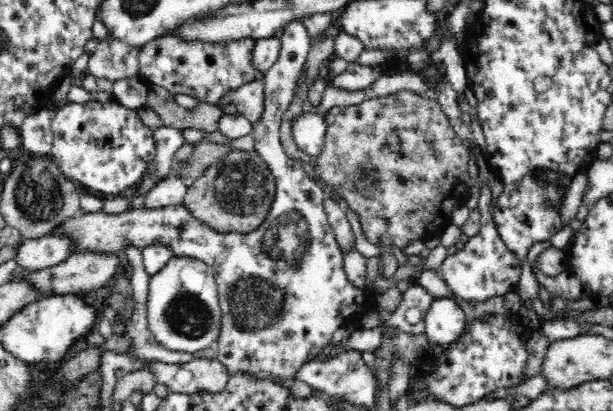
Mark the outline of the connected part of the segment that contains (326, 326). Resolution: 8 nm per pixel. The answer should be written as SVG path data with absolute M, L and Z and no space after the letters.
M300 19L289 21L277 34L279 53L276 62L265 73L265 114L263 119L252 127L255 138L254 152L262 159L274 176L275 197L265 221L251 233L221 233L195 219L184 205L161 207L159 209L126 210L119 215L105 212L89 212L73 216L60 223L50 231L51 236L71 242L71 253L99 253L105 256L119 257L124 262L127 249L139 250L150 246L169 248L175 256L200 259L209 264L215 272L218 285L218 296L222 317L221 333L214 346L218 349L217 358L227 364L229 373L247 372L259 378L275 377L292 381L298 367L311 359L317 359L328 349L332 334L339 328L337 313L345 307L345 303L355 303L351 311L367 313L373 302L373 294L365 294L353 287L344 270L344 255L335 242L324 204L326 193L311 179L303 169L303 164L293 160L283 152L279 142L279 126L282 114L287 111L293 101L293 91L297 78L302 77L300 71L305 65L308 51L313 43L309 33Z

